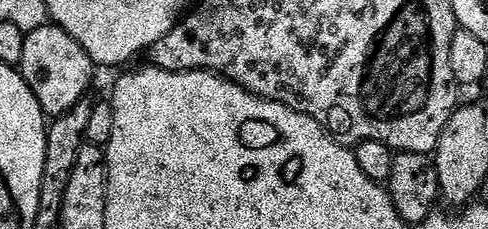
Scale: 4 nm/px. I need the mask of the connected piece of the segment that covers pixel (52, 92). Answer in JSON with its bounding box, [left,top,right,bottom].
[18,22,94,118]

